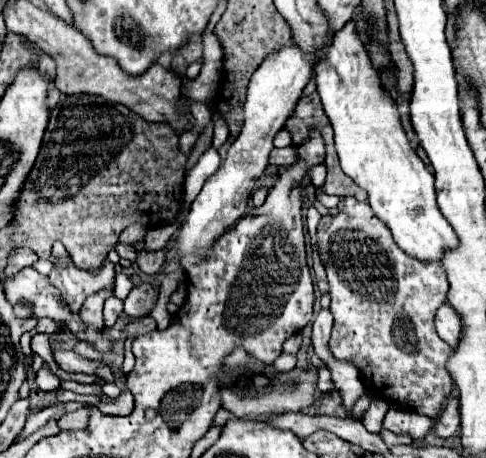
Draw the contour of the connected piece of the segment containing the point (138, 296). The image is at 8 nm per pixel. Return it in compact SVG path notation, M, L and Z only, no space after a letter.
M141 284L137 288L133 288L129 292L129 296L125 298L125 314L127 316L135 316L141 318L145 314L149 314L155 306L155 290L149 284Z

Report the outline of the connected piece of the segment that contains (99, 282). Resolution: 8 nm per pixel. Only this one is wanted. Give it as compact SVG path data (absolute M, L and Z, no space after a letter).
M61 258L61 260L53 260L53 270L49 274L49 280L53 286L57 286L65 298L65 302L69 304L69 308L73 312L77 312L83 304L83 300L97 292L103 290L107 286L113 286L115 278L115 270L111 262L105 262L105 272L103 274L89 274L81 268L77 268L73 264L73 260Z

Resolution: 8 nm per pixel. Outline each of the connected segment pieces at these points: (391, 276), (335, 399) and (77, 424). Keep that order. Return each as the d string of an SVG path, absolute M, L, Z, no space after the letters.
M347 196L337 214L321 218L317 228L317 246L327 268L331 288L331 314L335 318L329 348L337 360L353 362L367 384L367 392L389 400L411 412L435 418L441 404L453 392L453 380L445 368L453 348L445 344L433 326L437 308L445 302L449 282L441 264L421 264L405 254L393 240L387 224L377 220L367 202Z
M333 392L333 396L321 396L319 402L317 402L317 406L313 408L313 412L315 414L327 414L327 416L333 414L333 416L339 416L339 418L347 416L347 412L345 412L345 408L341 404L339 392Z
M81 406L79 410L65 414L65 416L59 420L59 426L61 426L61 430L83 430L83 428L87 428L89 416L91 416L89 408L87 408L87 406Z

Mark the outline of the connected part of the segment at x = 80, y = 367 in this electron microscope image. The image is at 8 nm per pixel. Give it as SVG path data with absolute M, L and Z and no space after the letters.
M63 348L53 350L53 358L55 358L55 362L57 362L65 372L85 372L85 374L95 374L95 368L105 364L105 362L85 360L83 356L77 356L77 352L73 352L73 350L63 350Z

